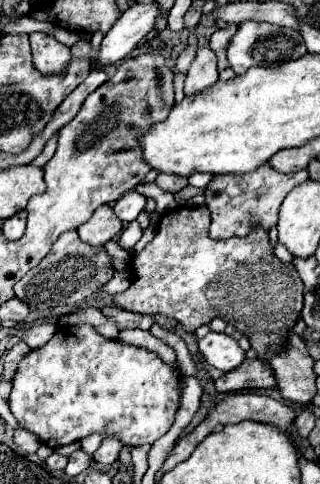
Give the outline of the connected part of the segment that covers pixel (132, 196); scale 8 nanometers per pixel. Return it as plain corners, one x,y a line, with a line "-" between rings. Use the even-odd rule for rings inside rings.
130,190
128,194
124,194
124,196
114,204
114,212
116,212
116,216
118,216
124,224
128,224
128,222
132,222
132,220
138,218
138,214
144,210
144,204
146,204
146,198
144,198
140,192

